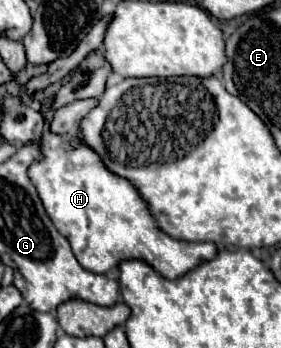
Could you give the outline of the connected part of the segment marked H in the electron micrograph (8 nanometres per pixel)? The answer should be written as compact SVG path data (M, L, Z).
M46 113L46 127L42 133L44 159L34 163L28 169L28 175L38 189L48 217L70 241L72 251L84 269L92 273L108 273L126 259L142 259L162 277L180 279L186 271L198 267L198 263L218 255L214 243L188 243L162 233L134 185L112 175L102 165L100 157L82 145L78 133L68 139L50 133L50 119L52 113Z

